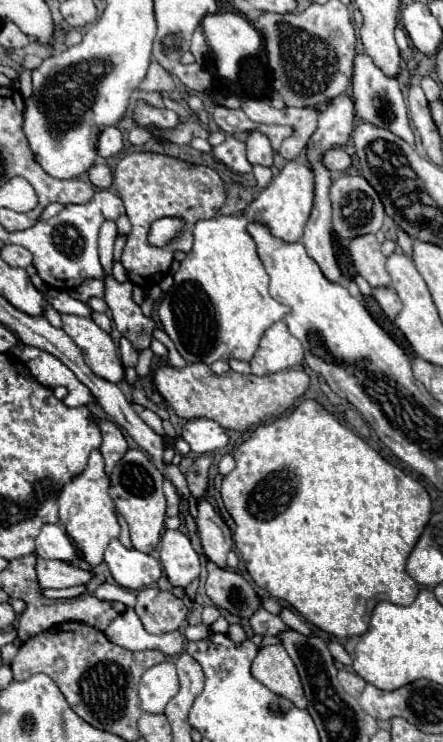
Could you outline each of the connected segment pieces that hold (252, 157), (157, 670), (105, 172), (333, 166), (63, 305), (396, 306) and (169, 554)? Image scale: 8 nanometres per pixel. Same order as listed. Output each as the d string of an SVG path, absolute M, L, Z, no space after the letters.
M252 129L246 133L248 139L246 139L246 151L248 151L248 161L252 165L266 165L270 167L272 165L272 147L270 147L270 141L264 133Z
M162 661L154 667L150 667L138 687L140 707L146 713L164 713L166 703L176 695L180 689L176 667L172 661Z
M94 165L88 171L88 177L90 177L90 183L98 189L108 189L112 185L112 171L106 165Z
M332 149L324 155L324 165L330 171L346 171L352 165L352 157L344 149Z
M50 289L50 291L46 291L44 297L60 313L72 313L72 315L80 315L80 317L92 317L92 309L86 303L70 297L70 293L66 293L66 291Z
M378 287L378 289L372 289L372 295L376 297L378 305L382 307L382 311L388 315L388 319L396 319L396 315L400 313L402 309L402 303L398 299L398 295L392 291L392 289L386 289L386 287Z
M164 531L160 539L160 563L164 563L162 569L166 571L166 577L174 587L186 589L200 575L200 557L192 549L188 535L184 535L182 531Z

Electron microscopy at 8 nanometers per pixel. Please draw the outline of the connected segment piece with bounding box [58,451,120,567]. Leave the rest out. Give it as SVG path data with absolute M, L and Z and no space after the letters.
M92 451L84 473L78 475L72 483L64 485L60 499L58 499L60 523L64 525L66 533L76 543L76 549L82 553L82 559L90 567L96 567L104 561L104 549L108 547L108 543L112 539L116 539L120 535L116 507L108 495L108 487L110 487L110 479L104 473L104 459L102 459L100 451Z

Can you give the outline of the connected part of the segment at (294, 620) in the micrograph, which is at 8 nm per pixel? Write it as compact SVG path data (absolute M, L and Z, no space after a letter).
M282 609L282 613L280 613L280 617L282 617L282 621L290 627L290 629L294 629L294 631L298 631L298 633L302 633L302 635L306 635L306 637L312 637L312 631L310 631L310 627L296 615L296 613L292 613L290 609Z

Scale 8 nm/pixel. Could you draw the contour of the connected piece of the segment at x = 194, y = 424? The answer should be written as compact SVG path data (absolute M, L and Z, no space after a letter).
M206 417L188 421L182 429L182 437L190 443L194 453L212 453L228 443L226 429L220 427L220 423Z

